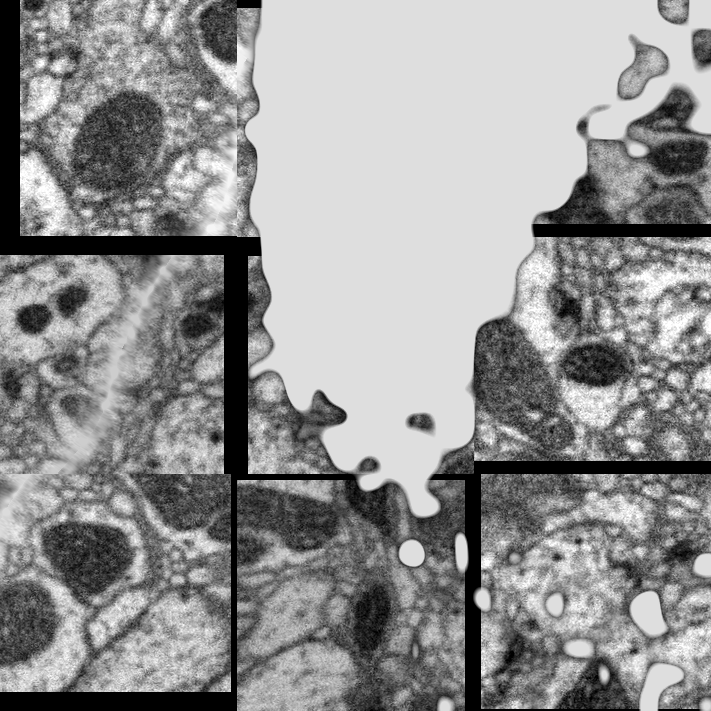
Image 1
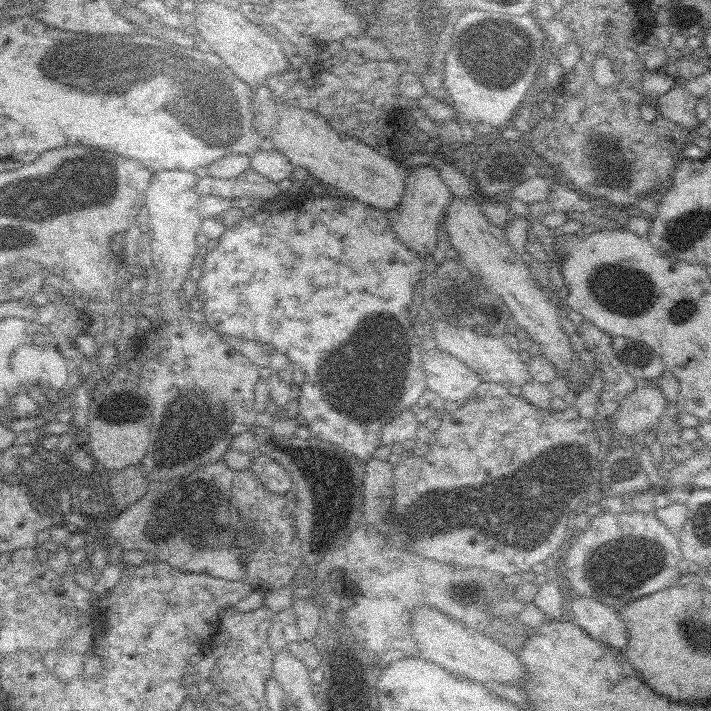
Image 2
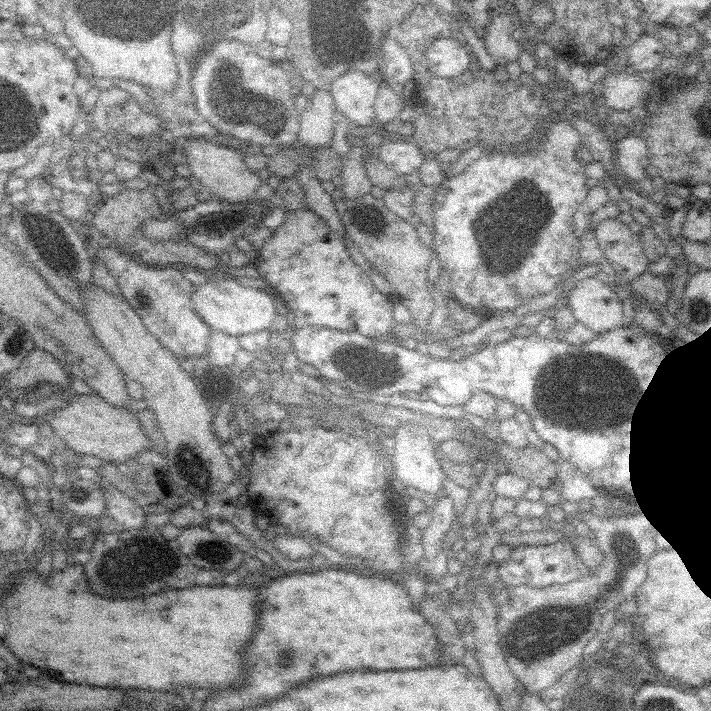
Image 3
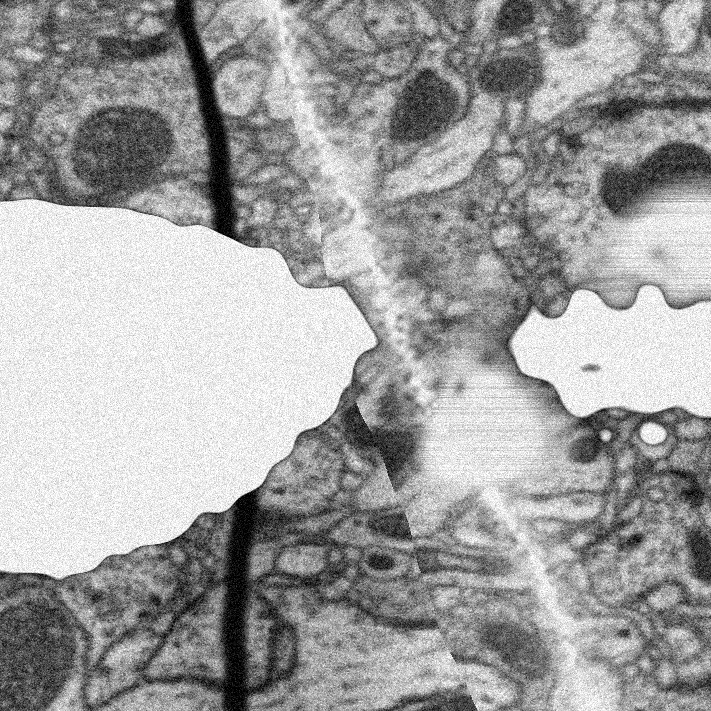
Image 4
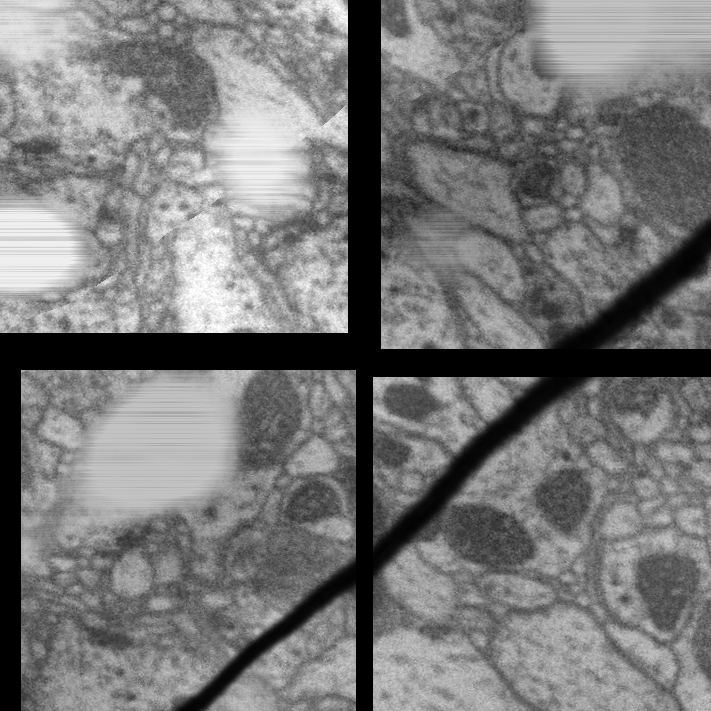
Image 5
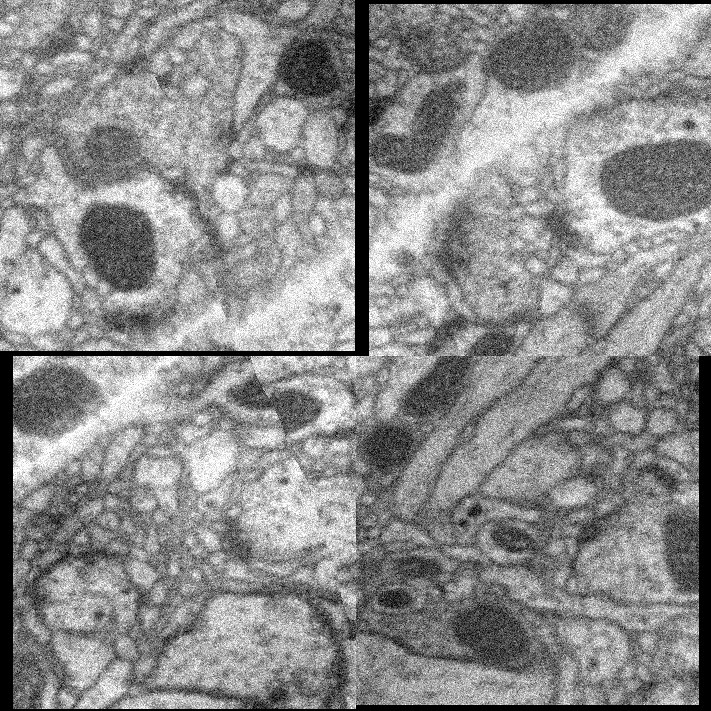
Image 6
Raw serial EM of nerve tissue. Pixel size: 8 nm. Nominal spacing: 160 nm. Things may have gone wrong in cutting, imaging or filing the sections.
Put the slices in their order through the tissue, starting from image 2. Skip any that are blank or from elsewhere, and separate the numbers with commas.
2, 1, 5, 4, 6, 3

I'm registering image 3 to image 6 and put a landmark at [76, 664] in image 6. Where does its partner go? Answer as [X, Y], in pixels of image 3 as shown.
[542, 646]

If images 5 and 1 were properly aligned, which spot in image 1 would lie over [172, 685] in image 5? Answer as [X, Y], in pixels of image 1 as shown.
[622, 632]

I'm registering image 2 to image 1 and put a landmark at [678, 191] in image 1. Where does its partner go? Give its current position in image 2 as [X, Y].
[19, 239]

